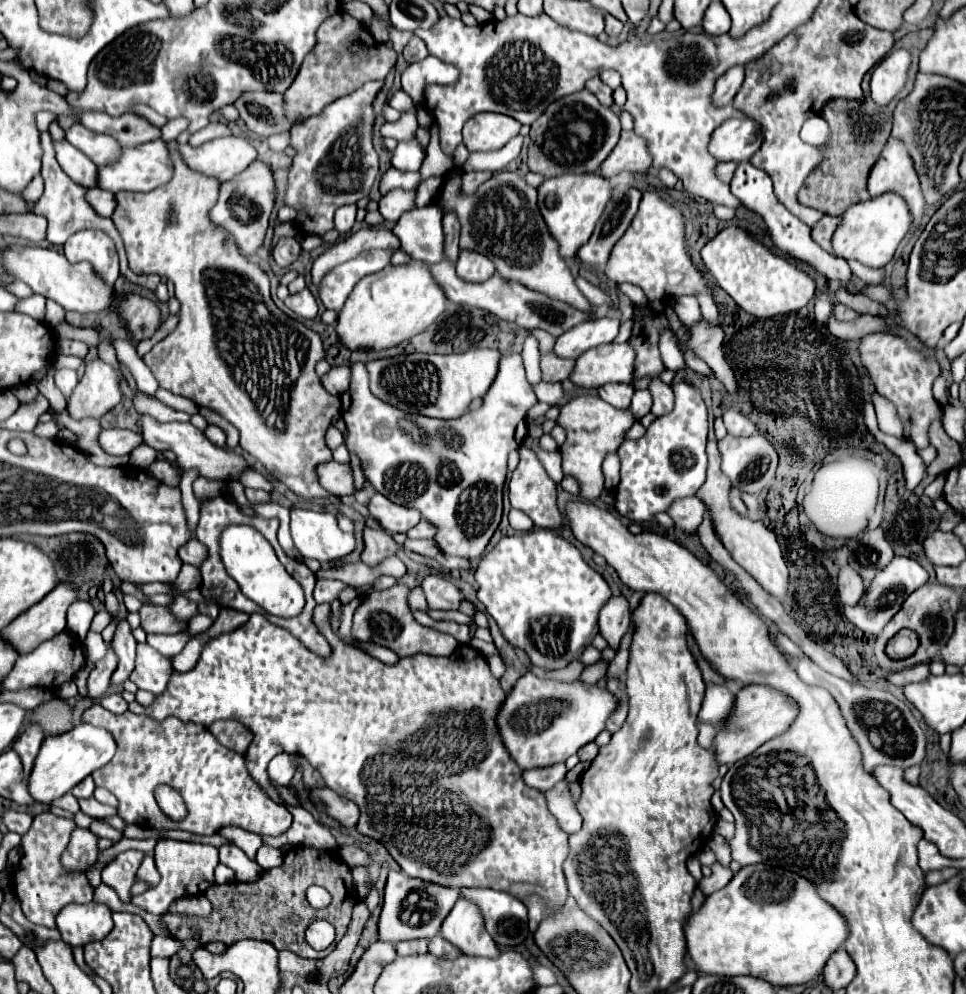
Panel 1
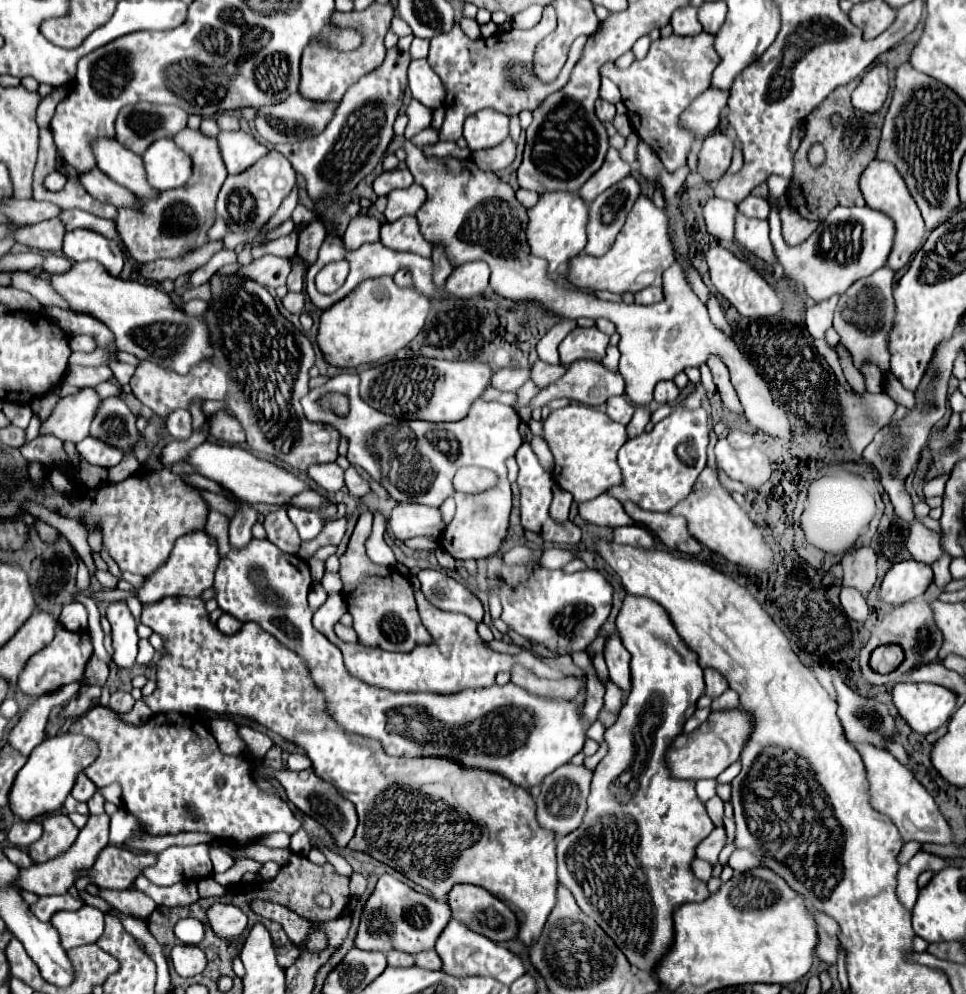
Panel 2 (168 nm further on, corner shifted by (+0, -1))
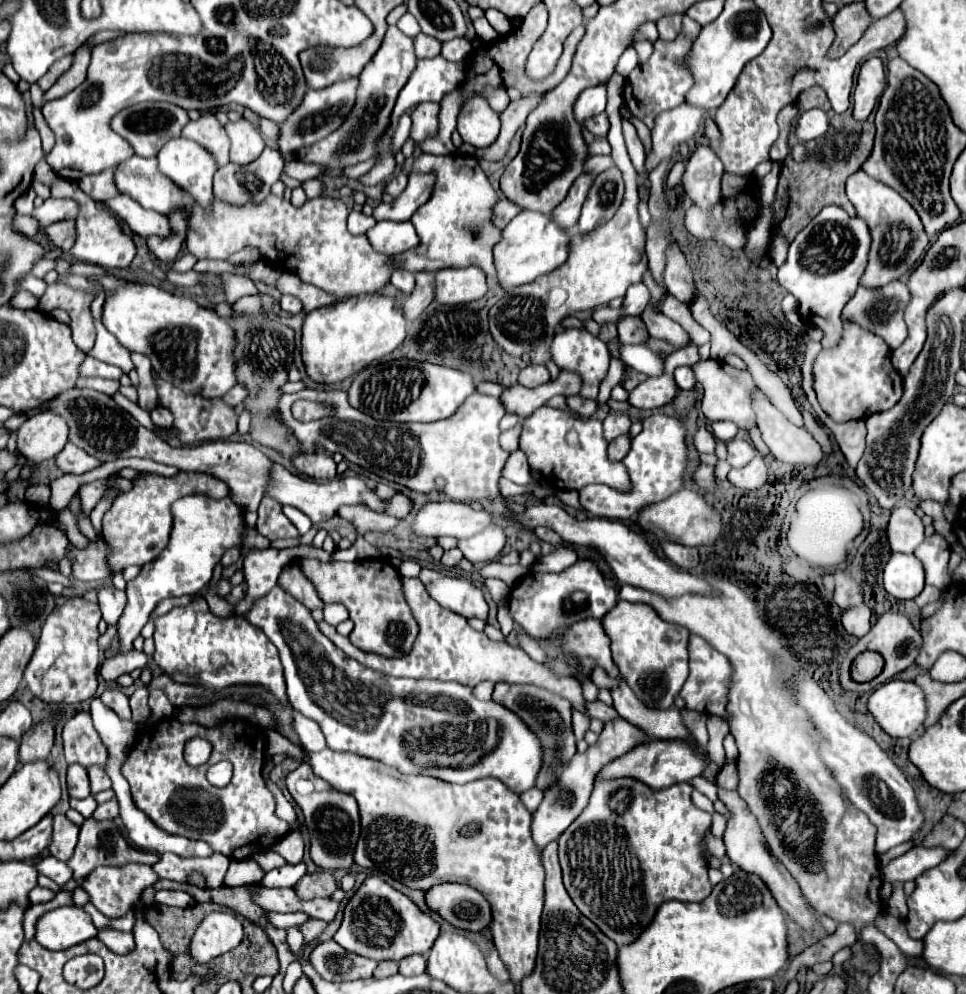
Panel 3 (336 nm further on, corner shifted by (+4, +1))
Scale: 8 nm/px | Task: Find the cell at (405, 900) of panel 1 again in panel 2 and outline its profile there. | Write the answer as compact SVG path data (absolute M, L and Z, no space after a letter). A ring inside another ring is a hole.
M382 875L372 895L368 897L366 905L362 907L354 947L362 951L380 951L380 953L398 949L416 955L420 951L434 949L434 943L448 925L448 921L450 907L446 905L446 901L436 901L428 895L422 895L410 889L406 883L394 879L392 875Z

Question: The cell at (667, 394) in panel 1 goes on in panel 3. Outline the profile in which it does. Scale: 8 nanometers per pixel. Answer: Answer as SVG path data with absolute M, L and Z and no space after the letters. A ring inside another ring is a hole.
M666 363L664 373L660 377L650 377L642 381L642 385L638 385L638 389L630 393L628 403L638 409L656 409L656 407L668 405L678 393L678 387L674 381L674 369L676 367L670 367Z

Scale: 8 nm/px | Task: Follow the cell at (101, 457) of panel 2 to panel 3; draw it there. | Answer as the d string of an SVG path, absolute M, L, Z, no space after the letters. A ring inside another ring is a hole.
M66 443L66 447L56 455L56 463L64 473L76 473L76 475L88 473L102 465L102 461L98 461L96 457L88 455L86 451L82 451L78 445L72 443Z

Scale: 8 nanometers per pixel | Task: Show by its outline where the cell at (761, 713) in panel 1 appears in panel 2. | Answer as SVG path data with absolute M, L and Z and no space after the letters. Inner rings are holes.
M740 709L710 713L708 721L704 721L692 733L682 733L666 751L666 765L670 767L670 775L676 779L716 779L726 767L740 759L740 751L746 739L752 733L752 719Z

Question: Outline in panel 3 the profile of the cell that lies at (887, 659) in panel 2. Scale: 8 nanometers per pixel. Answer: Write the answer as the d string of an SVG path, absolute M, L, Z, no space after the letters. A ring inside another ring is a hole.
M864 651L854 659L852 679L854 681L870 681L878 677L884 669L884 657L878 651Z

